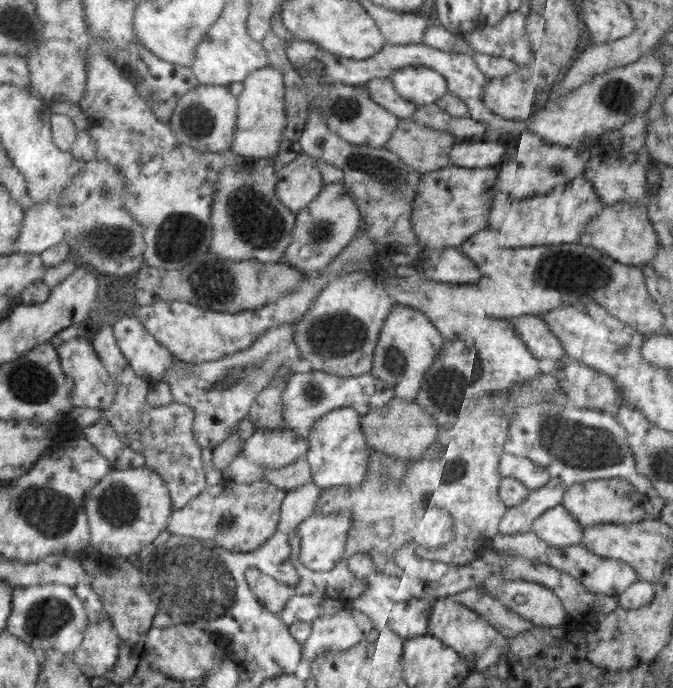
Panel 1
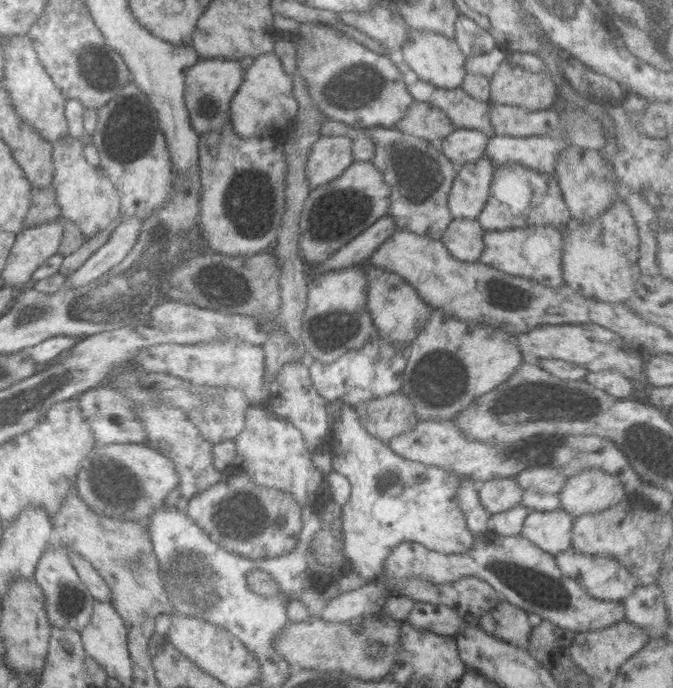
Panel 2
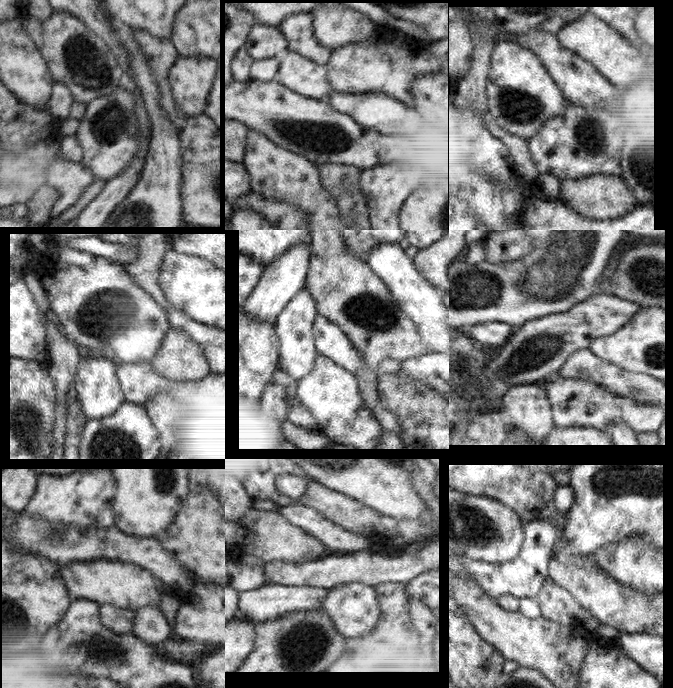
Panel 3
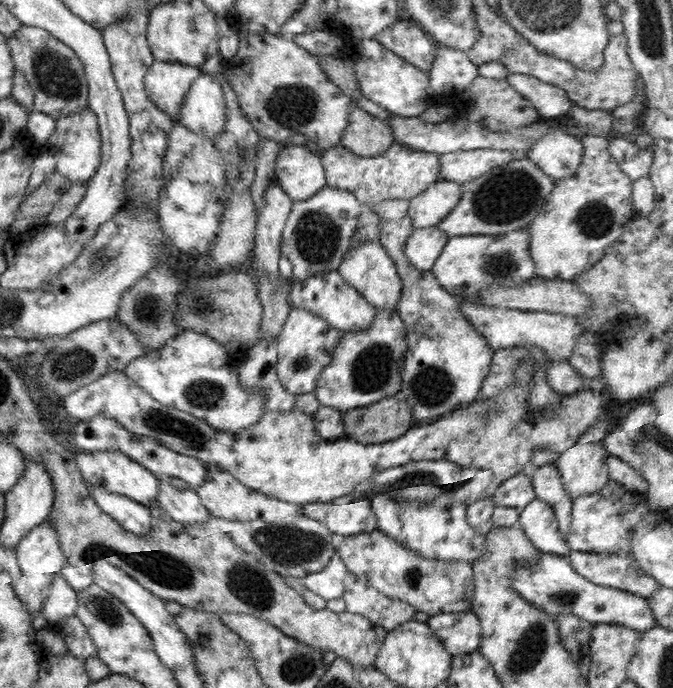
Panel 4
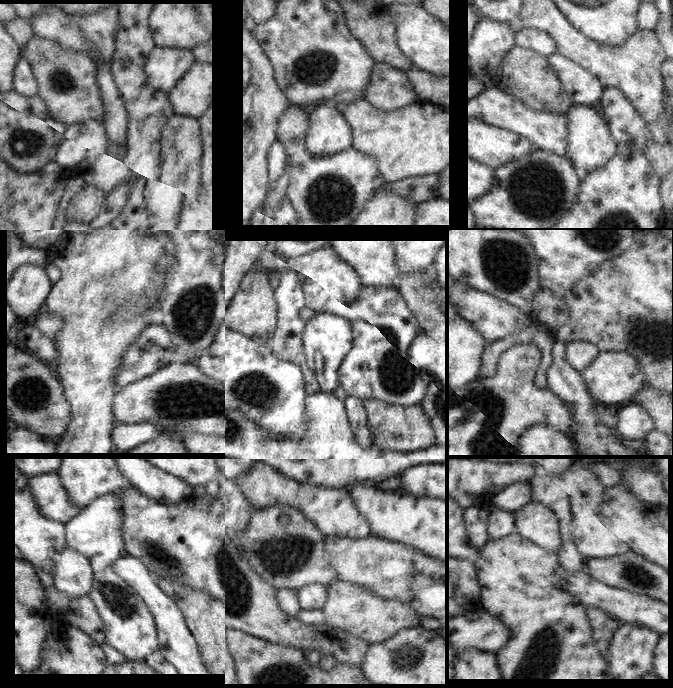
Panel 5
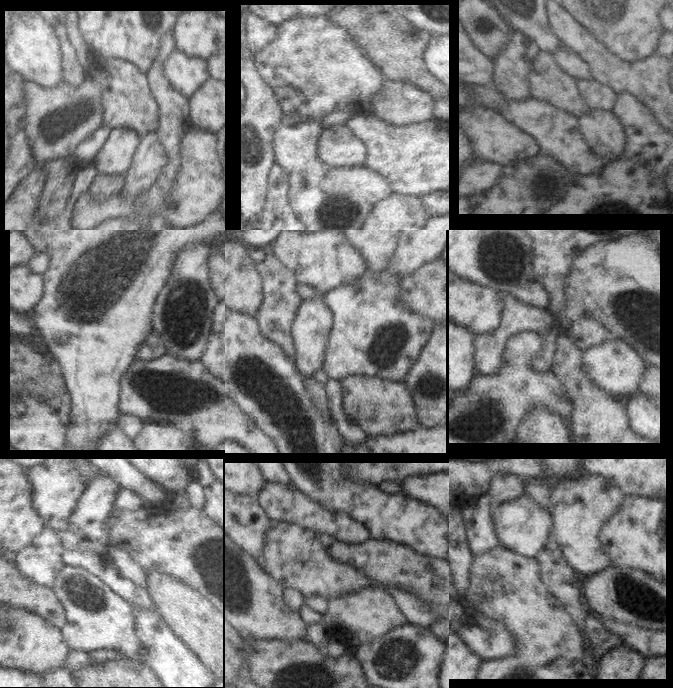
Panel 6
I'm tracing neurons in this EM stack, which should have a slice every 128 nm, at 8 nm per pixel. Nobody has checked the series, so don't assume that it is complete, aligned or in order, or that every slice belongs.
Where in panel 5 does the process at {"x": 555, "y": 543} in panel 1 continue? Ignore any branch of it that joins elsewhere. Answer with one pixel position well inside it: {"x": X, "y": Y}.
{"x": 535, "y": 522}

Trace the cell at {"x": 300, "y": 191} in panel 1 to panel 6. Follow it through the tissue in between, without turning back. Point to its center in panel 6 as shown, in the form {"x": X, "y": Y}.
{"x": 337, "y": 148}

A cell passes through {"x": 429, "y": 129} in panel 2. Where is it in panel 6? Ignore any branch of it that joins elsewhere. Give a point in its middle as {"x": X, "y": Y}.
{"x": 403, "y": 104}

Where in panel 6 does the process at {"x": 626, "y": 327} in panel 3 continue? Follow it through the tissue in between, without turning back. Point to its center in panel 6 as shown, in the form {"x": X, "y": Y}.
{"x": 230, "y": 355}

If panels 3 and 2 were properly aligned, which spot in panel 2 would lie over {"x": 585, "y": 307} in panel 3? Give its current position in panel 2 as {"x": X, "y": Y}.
{"x": 152, "y": 321}

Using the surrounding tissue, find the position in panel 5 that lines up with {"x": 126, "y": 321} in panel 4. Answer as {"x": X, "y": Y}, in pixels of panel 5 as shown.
{"x": 176, "y": 316}

